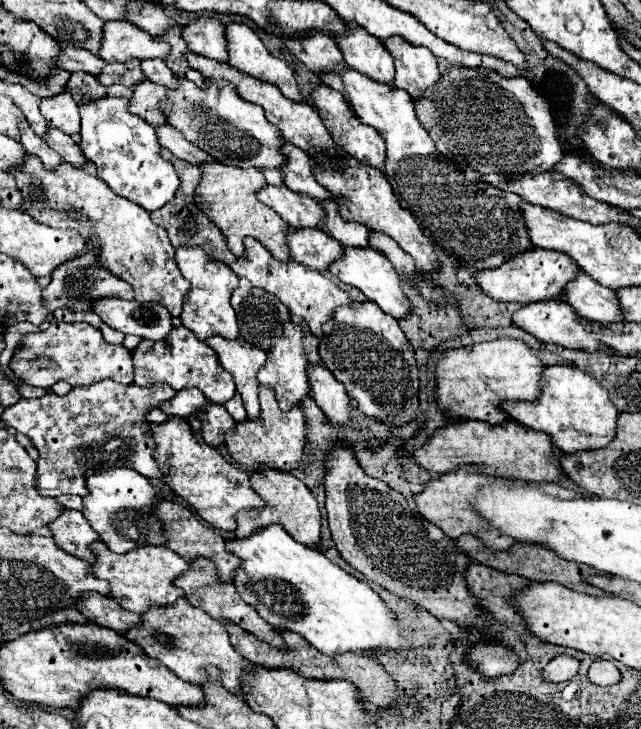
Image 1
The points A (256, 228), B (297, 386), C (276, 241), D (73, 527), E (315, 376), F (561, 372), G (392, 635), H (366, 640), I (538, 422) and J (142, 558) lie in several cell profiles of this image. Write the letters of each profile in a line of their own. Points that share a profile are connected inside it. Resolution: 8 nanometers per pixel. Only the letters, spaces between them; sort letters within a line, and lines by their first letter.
A C
B
D
E
F I
G H
J

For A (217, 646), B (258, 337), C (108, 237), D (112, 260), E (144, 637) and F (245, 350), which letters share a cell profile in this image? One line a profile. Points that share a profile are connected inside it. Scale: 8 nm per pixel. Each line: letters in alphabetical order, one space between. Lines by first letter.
A E
B
C D
F

